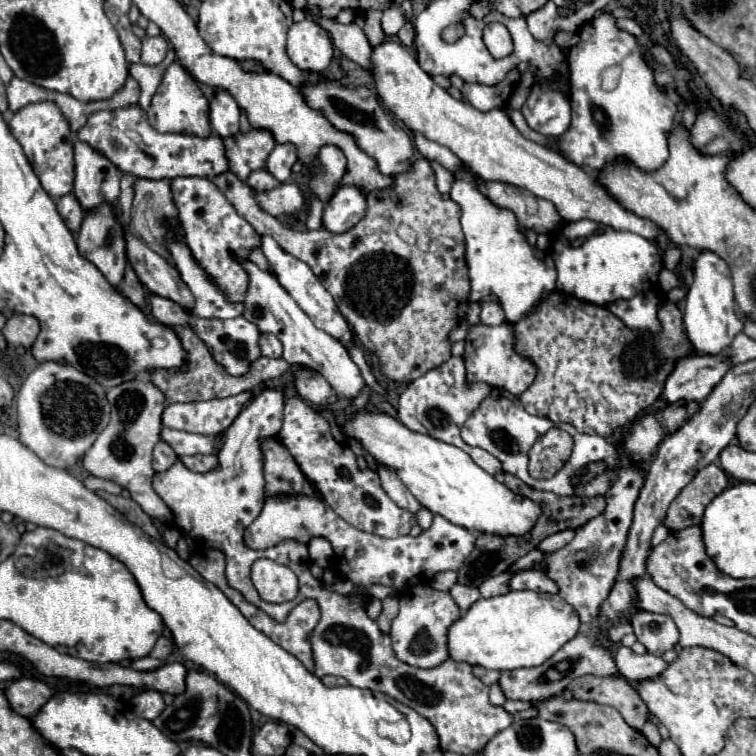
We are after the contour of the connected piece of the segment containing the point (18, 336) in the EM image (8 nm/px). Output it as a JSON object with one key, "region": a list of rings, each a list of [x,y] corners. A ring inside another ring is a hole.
{"region":[[[15,314],[7,320],[5,328],[1,330],[11,346],[25,346],[31,348],[37,334],[39,334],[39,320],[27,314]]]}

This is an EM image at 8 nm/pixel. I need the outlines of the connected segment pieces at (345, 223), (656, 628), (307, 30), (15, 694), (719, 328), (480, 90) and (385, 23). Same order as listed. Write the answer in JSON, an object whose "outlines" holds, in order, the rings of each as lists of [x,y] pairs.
{"outlines":[[[[341,186],[325,204],[323,228],[331,234],[347,232],[365,216],[365,210],[365,194],[355,186]]],[[[637,612],[631,620],[637,640],[647,648],[653,656],[663,656],[679,642],[679,630],[675,622],[665,614],[653,612]]],[[[305,18],[287,32],[287,54],[305,72],[323,72],[333,58],[333,42],[315,20]]],[[[21,678],[15,680],[7,690],[7,700],[11,704],[11,708],[25,716],[25,718],[35,718],[37,712],[47,704],[47,700],[51,696],[55,696],[55,690],[49,688],[45,682],[41,680],[33,680],[33,678]]],[[[701,252],[695,260],[695,280],[685,298],[683,324],[693,348],[709,356],[717,356],[723,350],[727,350],[733,338],[743,330],[743,320],[735,314],[735,298],[729,268],[725,260],[721,260],[713,252]]],[[[511,72],[499,86],[481,86],[481,84],[463,84],[461,94],[465,96],[465,100],[477,108],[479,112],[489,112],[495,108],[503,108],[513,92],[513,88],[517,86],[519,80],[519,72]]],[[[391,6],[391,8],[387,8],[385,12],[383,12],[383,20],[381,20],[381,26],[383,26],[383,32],[387,34],[387,36],[395,36],[399,30],[401,30],[401,26],[405,24],[405,18],[403,18],[403,12],[399,10],[399,6]]]]}

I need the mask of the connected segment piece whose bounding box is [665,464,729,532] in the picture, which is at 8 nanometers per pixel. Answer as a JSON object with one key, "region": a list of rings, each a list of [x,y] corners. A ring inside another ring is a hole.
{"region":[[[709,464],[697,472],[697,476],[679,492],[671,502],[665,518],[665,526],[671,532],[683,530],[687,526],[699,526],[703,522],[703,512],[707,504],[727,488],[727,474]]]}

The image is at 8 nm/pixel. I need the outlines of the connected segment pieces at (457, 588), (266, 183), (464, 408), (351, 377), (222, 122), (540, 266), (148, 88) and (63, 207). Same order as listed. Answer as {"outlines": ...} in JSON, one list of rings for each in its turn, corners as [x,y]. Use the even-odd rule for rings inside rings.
{"outlines":[[[[455,584],[451,590],[451,596],[453,596],[453,600],[457,602],[457,606],[463,610],[463,612],[467,612],[479,598],[481,598],[481,594],[479,594],[479,590],[475,588],[475,586],[463,586],[463,584]]],[[[257,170],[257,172],[253,172],[253,174],[247,178],[247,184],[249,184],[257,194],[267,192],[267,190],[273,190],[273,188],[279,186],[279,182],[277,182],[267,170]]],[[[449,358],[445,364],[441,364],[439,368],[433,368],[429,372],[425,372],[421,378],[413,380],[411,384],[407,384],[407,388],[403,390],[403,394],[399,396],[399,420],[413,432],[419,434],[429,434],[431,438],[443,440],[447,444],[453,444],[461,450],[465,450],[475,464],[479,464],[485,472],[495,474],[501,470],[501,462],[491,456],[487,450],[483,448],[473,448],[469,444],[465,444],[459,436],[459,426],[451,420],[451,418],[469,418],[471,412],[481,404],[481,400],[491,392],[491,386],[485,382],[475,382],[469,384],[465,378],[465,364],[463,358]]],[[[237,258],[235,260],[243,266],[243,270],[249,274],[249,286],[247,286],[247,296],[243,300],[243,318],[253,322],[261,332],[273,332],[281,342],[283,342],[283,360],[289,364],[303,364],[309,366],[317,372],[323,374],[323,378],[331,384],[331,388],[347,400],[355,400],[363,388],[365,380],[351,360],[349,352],[329,334],[323,330],[315,328],[311,318],[297,306],[297,302],[287,294],[287,290],[277,282],[277,278],[271,272],[261,270],[257,264],[251,260]]],[[[219,90],[215,98],[209,102],[211,128],[221,138],[229,138],[239,132],[239,114],[241,110],[237,102],[223,90]]],[[[467,168],[455,170],[455,180],[451,186],[451,200],[461,206],[461,226],[465,232],[465,258],[471,280],[469,302],[481,302],[485,296],[497,296],[507,322],[517,322],[529,314],[529,310],[545,294],[555,290],[555,268],[547,268],[547,254],[531,246],[517,226],[517,218],[511,210],[499,208],[479,188],[481,180]]],[[[169,50],[167,58],[165,58],[161,64],[157,64],[157,66],[147,66],[147,64],[141,64],[141,62],[129,66],[129,74],[131,74],[131,76],[139,82],[139,86],[141,86],[139,108],[141,108],[143,112],[149,110],[151,96],[155,94],[155,90],[157,90],[157,86],[159,86],[159,82],[161,82],[161,74],[165,72],[165,66],[169,66],[169,62],[173,62],[173,60],[175,60],[175,52]]],[[[67,194],[67,196],[61,196],[57,202],[57,212],[61,214],[61,218],[65,220],[67,228],[75,234],[79,228],[81,228],[81,222],[85,218],[85,210],[81,208],[81,204],[77,202],[77,198],[73,194]]]]}

